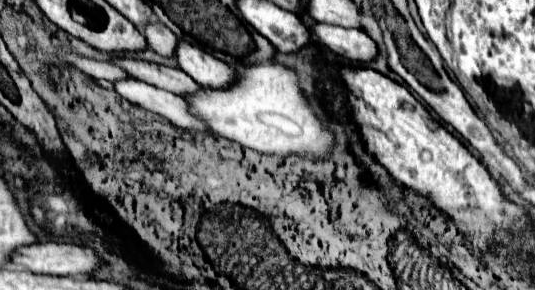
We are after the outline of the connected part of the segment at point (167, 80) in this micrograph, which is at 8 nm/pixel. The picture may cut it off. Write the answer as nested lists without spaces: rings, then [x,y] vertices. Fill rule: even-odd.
[[[111,57],[111,63],[117,63],[117,67],[125,69],[131,77],[151,83],[159,89],[177,93],[177,95],[187,95],[191,91],[197,91],[197,85],[193,79],[189,79],[189,75],[185,75],[185,71],[181,71],[179,67],[165,67],[165,65],[157,65],[157,63],[149,63],[149,61],[137,61],[137,59],[129,59],[129,57]]]

